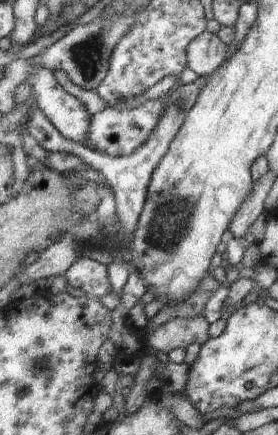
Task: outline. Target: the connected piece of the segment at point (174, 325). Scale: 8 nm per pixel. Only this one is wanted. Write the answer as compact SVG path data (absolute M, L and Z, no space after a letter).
M203 316L174 318L151 335L143 333L140 339L145 342L145 345L168 354L177 347L187 347L191 343L202 346L209 339L207 334L209 325L210 323Z

